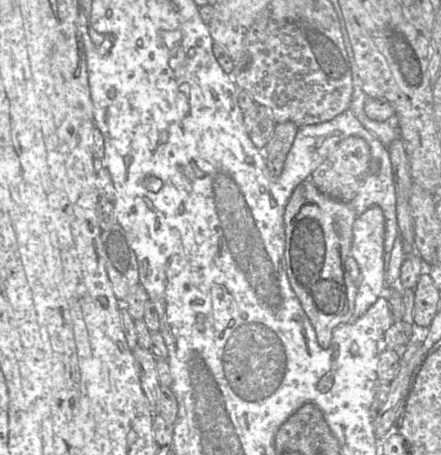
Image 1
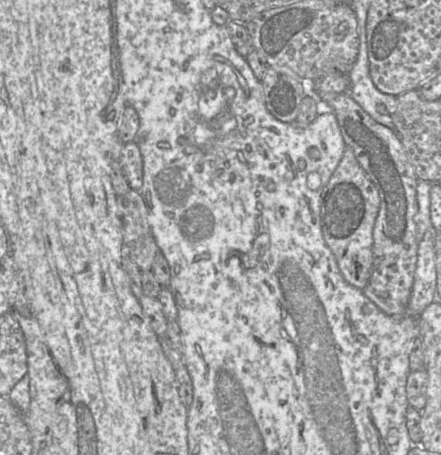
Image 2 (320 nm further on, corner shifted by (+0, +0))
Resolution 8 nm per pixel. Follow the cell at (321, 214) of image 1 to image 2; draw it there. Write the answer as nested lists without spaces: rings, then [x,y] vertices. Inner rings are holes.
[[[346,146],[337,168],[326,184],[320,200],[322,237],[333,253],[344,280],[362,290],[368,283],[373,266],[373,228],[380,208],[380,195],[354,152]]]

